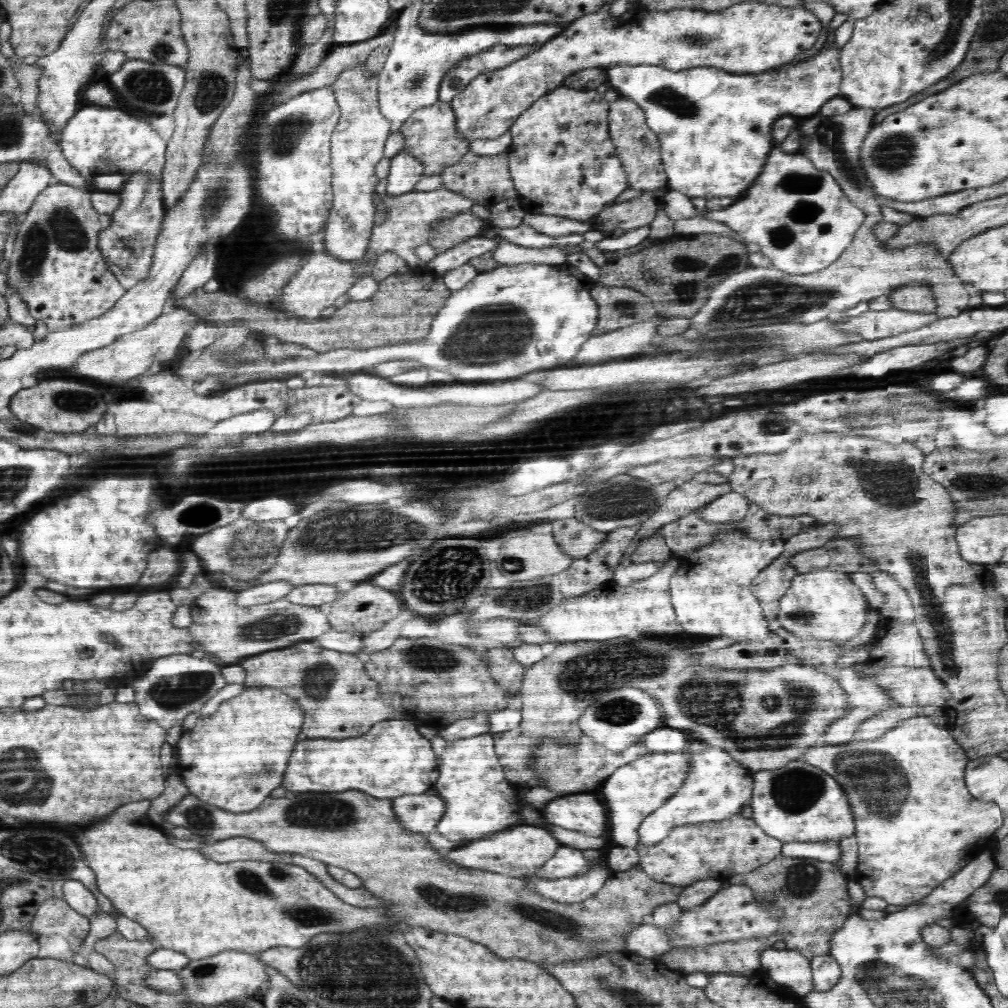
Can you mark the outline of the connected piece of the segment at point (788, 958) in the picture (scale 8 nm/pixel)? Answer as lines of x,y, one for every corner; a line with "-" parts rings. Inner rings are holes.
773,947
764,949
759,956
761,968
770,973
772,980
784,985
791,993
805,995
812,992
813,974
811,969
811,959
804,957
802,953
795,950
776,949

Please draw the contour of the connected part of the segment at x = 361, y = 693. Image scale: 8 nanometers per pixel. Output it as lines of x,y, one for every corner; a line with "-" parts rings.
313,640
300,641
298,644
286,647
284,650
276,649
250,657
243,658
239,665
246,672
245,687
268,687
280,688
284,694
296,699
302,714
304,724
301,732
308,739
344,740
344,738
356,738
370,730
371,726
394,718
404,718
404,712
408,712
402,706
402,698
398,694
382,694
378,690
378,684
368,678
364,672
364,659
356,654
346,654
337,650
328,650
317,645

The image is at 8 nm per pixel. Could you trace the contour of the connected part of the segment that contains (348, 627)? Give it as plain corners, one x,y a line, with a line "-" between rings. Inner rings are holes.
357,583
347,592
338,594
337,599
320,605
319,609
326,615
332,628
338,632
349,632
350,634
370,634
376,627
396,618
396,615
404,606
400,606
400,598
394,594
394,590
382,590
378,586

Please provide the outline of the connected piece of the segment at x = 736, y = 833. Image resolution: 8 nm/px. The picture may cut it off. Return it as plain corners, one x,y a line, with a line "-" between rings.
736,814
720,822
676,826
672,833
652,847
638,847
639,864
650,878
674,886
690,885
704,878
728,878
748,874
781,854
782,841
767,836
753,818

